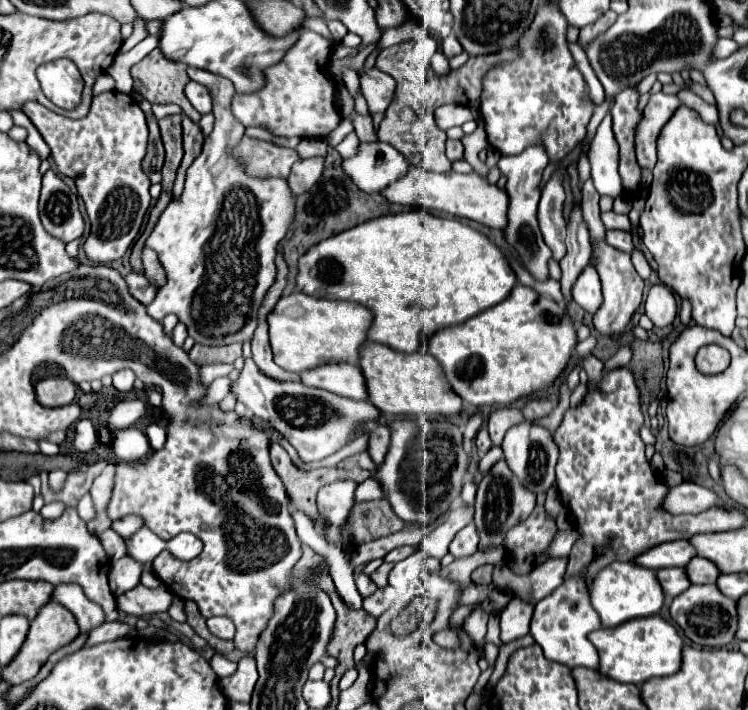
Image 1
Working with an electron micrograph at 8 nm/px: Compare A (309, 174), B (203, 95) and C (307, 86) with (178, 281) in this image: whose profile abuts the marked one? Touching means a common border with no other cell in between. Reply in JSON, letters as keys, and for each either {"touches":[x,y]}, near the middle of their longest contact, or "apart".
{"A":{"touches":[289,188]},"B":{"touches":[207,89]},"C":{"touches":[233,113]}}

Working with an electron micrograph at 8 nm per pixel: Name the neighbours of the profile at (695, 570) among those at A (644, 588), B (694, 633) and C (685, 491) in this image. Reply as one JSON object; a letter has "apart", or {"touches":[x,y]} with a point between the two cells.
{"A":"apart","B":{"touches":[703,583]},"C":"apart"}

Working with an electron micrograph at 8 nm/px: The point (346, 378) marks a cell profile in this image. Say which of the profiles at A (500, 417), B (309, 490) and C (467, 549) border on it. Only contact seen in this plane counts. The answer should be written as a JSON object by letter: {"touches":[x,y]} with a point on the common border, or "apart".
{"A":"apart","B":"apart","C":"apart"}

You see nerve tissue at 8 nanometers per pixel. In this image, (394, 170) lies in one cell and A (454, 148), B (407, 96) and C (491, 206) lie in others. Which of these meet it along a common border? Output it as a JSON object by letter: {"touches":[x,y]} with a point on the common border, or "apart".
{"A":"apart","B":{"touches":[395,149]},"C":{"touches":[395,180]}}

